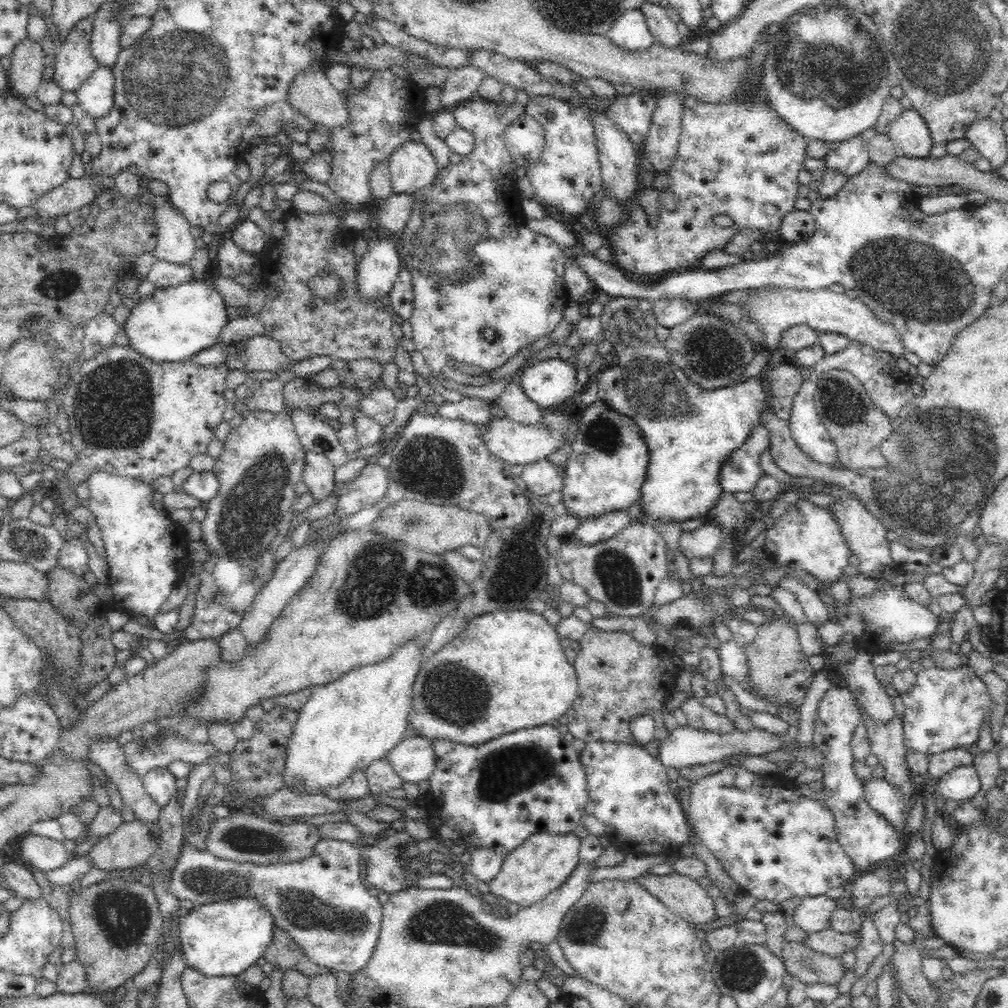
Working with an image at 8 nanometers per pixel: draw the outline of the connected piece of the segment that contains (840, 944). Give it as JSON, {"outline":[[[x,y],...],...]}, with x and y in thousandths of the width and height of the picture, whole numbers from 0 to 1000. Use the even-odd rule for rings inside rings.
{"outline":[[[826,921],[801,926],[797,933],[800,939],[823,949],[834,949],[835,946],[850,942],[854,937],[854,926],[833,926]]]}

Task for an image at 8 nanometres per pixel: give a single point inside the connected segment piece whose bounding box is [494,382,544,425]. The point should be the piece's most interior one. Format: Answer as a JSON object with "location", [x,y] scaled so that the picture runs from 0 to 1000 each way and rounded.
{"location":[509,398]}

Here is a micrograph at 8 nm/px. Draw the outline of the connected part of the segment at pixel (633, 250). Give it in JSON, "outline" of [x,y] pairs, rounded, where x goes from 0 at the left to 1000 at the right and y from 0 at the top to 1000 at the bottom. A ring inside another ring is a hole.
{"outline":[[[752,92],[747,96],[740,96],[739,98],[711,102],[696,101],[692,98],[688,98],[687,95],[682,95],[679,101],[677,101],[676,123],[676,134],[673,141],[671,157],[669,157],[667,167],[661,169],[661,172],[664,173],[663,185],[657,187],[657,188],[664,187],[670,192],[674,198],[674,205],[669,209],[662,209],[656,202],[653,213],[653,222],[651,225],[644,225],[641,219],[642,212],[639,210],[639,207],[636,204],[629,204],[619,220],[615,220],[613,224],[605,225],[601,234],[601,242],[607,246],[608,250],[607,262],[615,265],[621,273],[633,278],[647,279],[649,277],[657,276],[657,274],[668,271],[669,269],[689,266],[698,253],[711,246],[716,248],[717,244],[726,236],[726,234],[732,232],[732,230],[738,228],[738,226],[743,226],[744,228],[750,228],[751,226],[752,228],[757,228],[758,231],[767,227],[772,228],[776,216],[785,208],[789,207],[788,200],[793,196],[792,186],[795,183],[792,180],[792,171],[797,169],[798,159],[802,157],[802,154],[800,154],[800,137],[787,130],[768,108],[762,106],[762,102],[760,102],[758,98],[752,96]],[[711,212],[720,212],[720,214],[724,214],[728,222],[724,225],[714,225],[713,223],[710,223],[710,221],[708,221],[708,214]]]}

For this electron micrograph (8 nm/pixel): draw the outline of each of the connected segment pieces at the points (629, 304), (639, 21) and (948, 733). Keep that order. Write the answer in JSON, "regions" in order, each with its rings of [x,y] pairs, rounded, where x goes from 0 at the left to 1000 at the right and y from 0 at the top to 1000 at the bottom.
{"regions":[[[[605,295],[594,316],[599,336],[607,340],[614,359],[595,371],[593,396],[614,411],[627,414],[643,441],[644,462],[635,490],[637,508],[657,518],[702,515],[704,506],[718,490],[714,481],[714,466],[718,458],[722,457],[724,449],[740,438],[746,425],[755,421],[755,410],[762,403],[761,385],[754,375],[742,375],[734,381],[728,379],[725,383],[704,388],[687,380],[673,363],[668,362],[660,341],[652,337],[653,319],[646,298]]],[[[634,7],[623,9],[608,21],[600,34],[611,46],[627,52],[643,50],[650,40],[643,28],[641,17]]],[[[960,659],[940,665],[929,661],[916,664],[909,670],[909,677],[892,689],[897,699],[897,738],[913,747],[922,749],[943,742],[960,743],[971,733],[975,716],[981,717],[984,691],[978,679]]]]}

